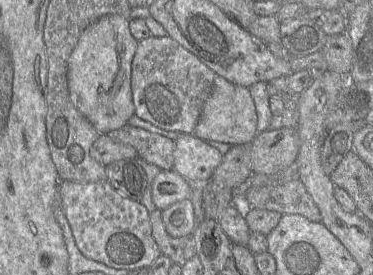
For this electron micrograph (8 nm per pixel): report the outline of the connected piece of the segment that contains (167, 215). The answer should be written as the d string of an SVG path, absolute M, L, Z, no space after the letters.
M184 199L162 210L162 221L167 233L175 238L192 235L195 229L194 207L190 199Z

